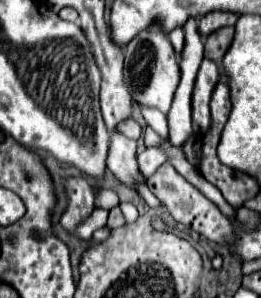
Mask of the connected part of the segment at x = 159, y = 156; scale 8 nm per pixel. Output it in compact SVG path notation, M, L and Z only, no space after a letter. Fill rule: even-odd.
M145 147L145 151L139 153L139 167L145 175L153 175L165 161L167 161L167 155L161 147Z

